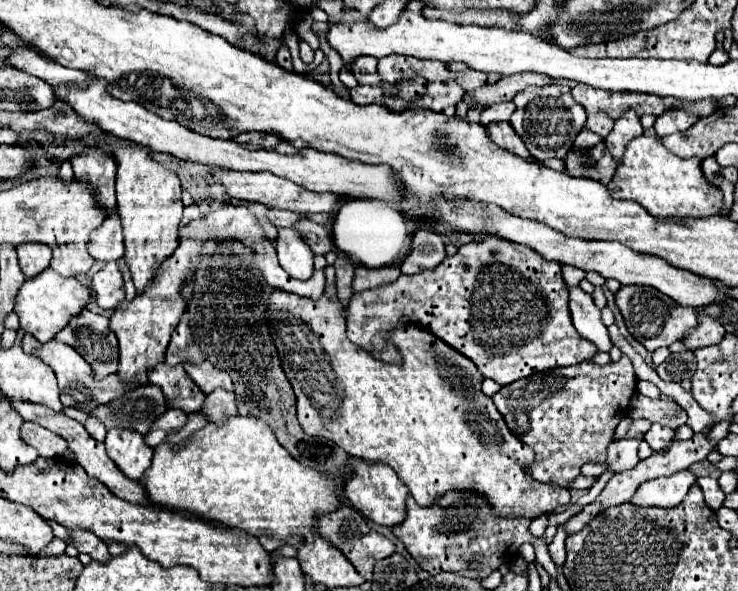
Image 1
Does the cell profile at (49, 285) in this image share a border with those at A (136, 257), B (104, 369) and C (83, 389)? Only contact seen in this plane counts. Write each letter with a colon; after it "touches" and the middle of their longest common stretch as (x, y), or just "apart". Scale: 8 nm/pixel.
A: apart
B: touches (69, 322)
C: touches (37, 338)

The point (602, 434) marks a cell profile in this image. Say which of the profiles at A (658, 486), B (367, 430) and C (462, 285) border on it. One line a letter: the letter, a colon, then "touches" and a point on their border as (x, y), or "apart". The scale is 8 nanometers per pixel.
A: apart
B: touches (525, 444)
C: touches (545, 371)

